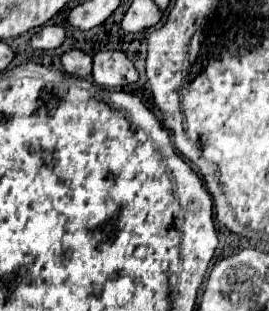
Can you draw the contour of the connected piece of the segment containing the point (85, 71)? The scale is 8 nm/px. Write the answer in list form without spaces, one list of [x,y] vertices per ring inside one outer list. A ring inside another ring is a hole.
[[[71,50],[67,52],[63,58],[63,68],[67,74],[71,76],[79,76],[79,78],[87,78],[91,74],[91,64],[93,64],[93,58],[81,50]]]

